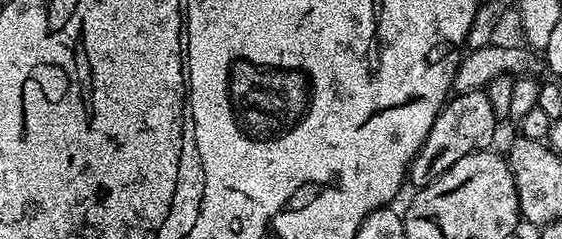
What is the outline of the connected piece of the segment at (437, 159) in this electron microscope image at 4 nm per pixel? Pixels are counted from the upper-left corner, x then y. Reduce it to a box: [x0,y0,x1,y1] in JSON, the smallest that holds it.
[407,90,498,188]

